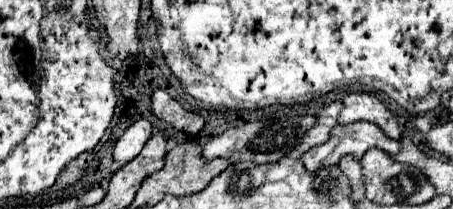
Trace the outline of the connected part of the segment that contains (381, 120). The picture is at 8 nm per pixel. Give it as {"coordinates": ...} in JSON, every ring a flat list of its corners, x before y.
{"coordinates":[[348,94,344,98,344,108,338,116,338,122,348,124,348,122,358,122,358,120,376,124,392,140,400,140,402,136,402,128,394,120,394,116,372,94]]}

